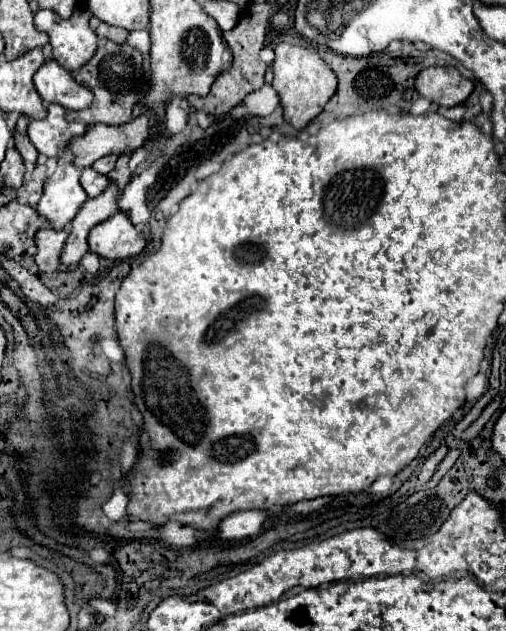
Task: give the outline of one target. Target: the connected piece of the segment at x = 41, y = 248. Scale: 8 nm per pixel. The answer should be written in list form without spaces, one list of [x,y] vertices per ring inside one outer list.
[[[50,227],[38,229],[34,241],[36,241],[36,265],[40,271],[44,273],[56,273],[60,269],[60,253],[62,253],[62,245],[68,237],[68,231],[54,231]]]

